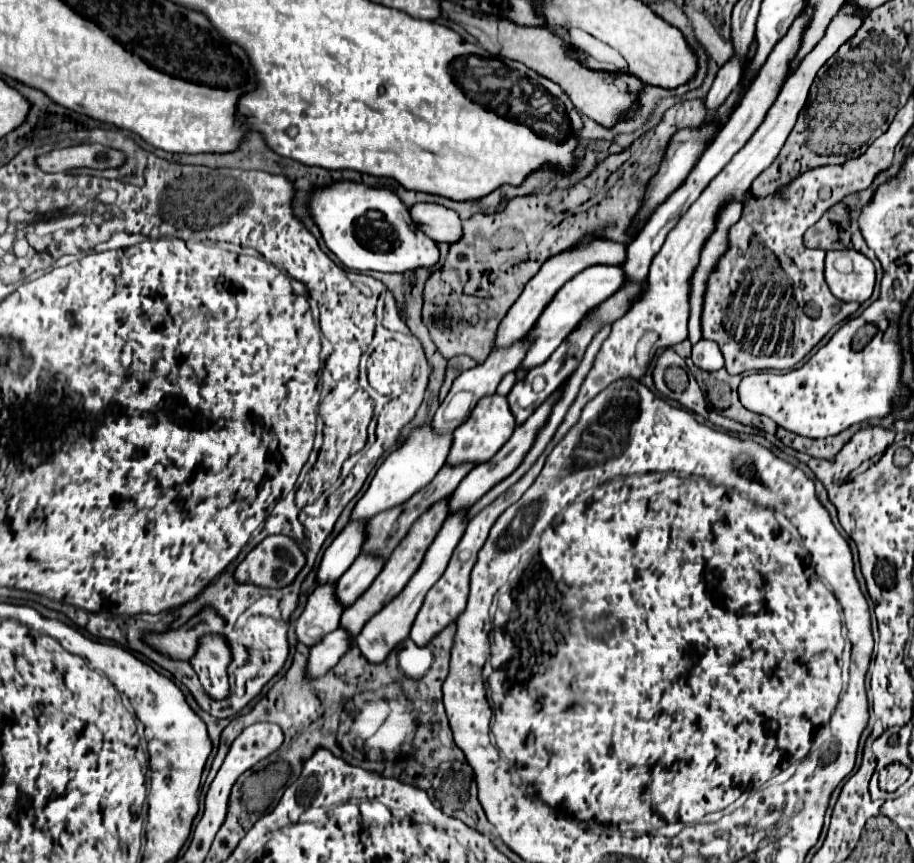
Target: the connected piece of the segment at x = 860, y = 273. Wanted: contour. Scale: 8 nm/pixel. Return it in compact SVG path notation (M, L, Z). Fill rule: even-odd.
M854 249L826 253L826 283L840 301L864 303L874 291L874 281L874 265L866 255ZM838 259L850 261L850 271L836 267Z

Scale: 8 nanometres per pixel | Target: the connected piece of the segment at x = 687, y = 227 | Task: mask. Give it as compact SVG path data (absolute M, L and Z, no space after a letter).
M844 5L838 15L832 19L830 27L826 29L826 35L820 39L818 47L814 47L814 51L810 51L810 55L806 55L806 59L800 63L798 71L794 71L794 75L790 75L782 87L782 91L778 93L774 105L770 107L770 111L766 113L766 119L762 121L762 125L756 129L756 133L750 137L750 141L732 157L732 161L710 181L710 185L702 191L702 195L692 203L692 207L686 211L686 215L682 215L682 219L678 221L678 225L668 233L666 243L662 245L660 253L656 255L654 263L650 265L650 275L648 275L648 285L646 291L642 293L642 297L630 307L630 311L618 319L612 325L612 333L610 337L602 343L600 353L596 355L594 367L590 369L590 375L584 379L582 383L582 391L578 393L578 399L574 401L574 407L570 407L566 419L562 421L562 425L558 427L558 431L562 431L562 435L566 435L574 423L578 423L582 409L586 407L586 403L590 399L594 399L600 391L604 391L610 383L624 379L624 377L632 377L636 381L642 379L644 369L640 369L636 365L634 359L634 351L636 351L636 343L642 339L642 335L646 335L648 331L656 331L658 333L658 341L654 345L654 353L656 349L668 349L674 347L676 343L682 343L688 337L686 331L686 323L688 323L688 279L692 275L692 271L698 265L698 257L700 257L700 249L704 245L704 241L708 239L708 235L714 231L714 221L716 221L716 213L720 209L720 205L732 197L742 201L742 195L746 189L750 189L752 181L766 169L770 167L770 163L778 157L786 137L790 135L798 113L802 111L810 85L818 73L818 69L838 51L838 47L850 39L850 35L854 35L854 31L862 25L862 19L866 17L866 13L858 13L854 11L850 5Z

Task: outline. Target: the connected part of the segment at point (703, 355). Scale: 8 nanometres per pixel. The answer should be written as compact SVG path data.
M700 339L692 347L692 361L702 371L718 371L724 367L724 357L718 345L714 341L704 341L704 339Z

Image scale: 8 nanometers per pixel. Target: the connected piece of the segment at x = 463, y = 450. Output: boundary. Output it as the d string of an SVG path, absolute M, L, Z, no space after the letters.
M494 393L488 395L486 399L480 399L474 407L474 411L470 413L470 421L462 423L462 427L458 427L458 431L454 431L454 441L446 459L446 465L456 467L456 465L464 465L464 463L486 463L486 459L492 459L500 447L510 439L512 431L514 431L516 423L514 417L508 409L508 401L506 397Z

